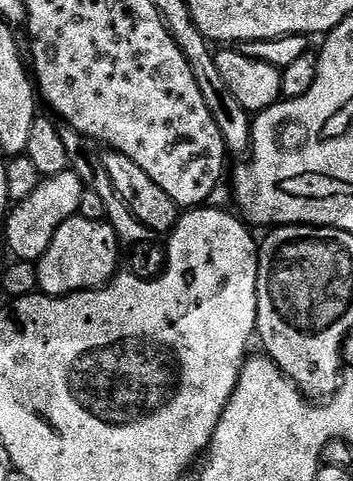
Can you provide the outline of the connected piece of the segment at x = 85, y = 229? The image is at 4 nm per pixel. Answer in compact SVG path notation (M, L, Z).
M80 216L67 220L59 228L59 232L55 232L55 240L51 240L47 252L43 252L43 256L36 263L40 293L47 294L50 298L64 298L66 294L76 294L78 290L95 290L112 282L119 270L117 254L119 258L117 233L108 220L100 222Z

